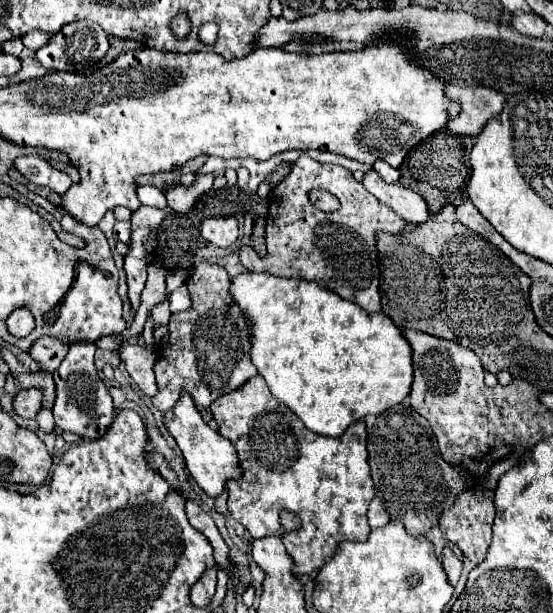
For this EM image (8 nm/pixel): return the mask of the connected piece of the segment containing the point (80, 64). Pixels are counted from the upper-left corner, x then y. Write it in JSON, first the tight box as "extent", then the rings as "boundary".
{"extent":[36,19,110,73],"boundary":[[[80,19],[80,21],[72,21],[68,25],[64,25],[52,39],[48,45],[44,45],[42,49],[36,51],[38,61],[50,69],[50,71],[70,71],[70,73],[82,73],[86,69],[92,69],[108,51],[110,41],[108,41],[108,33],[94,21],[90,19]]]}

